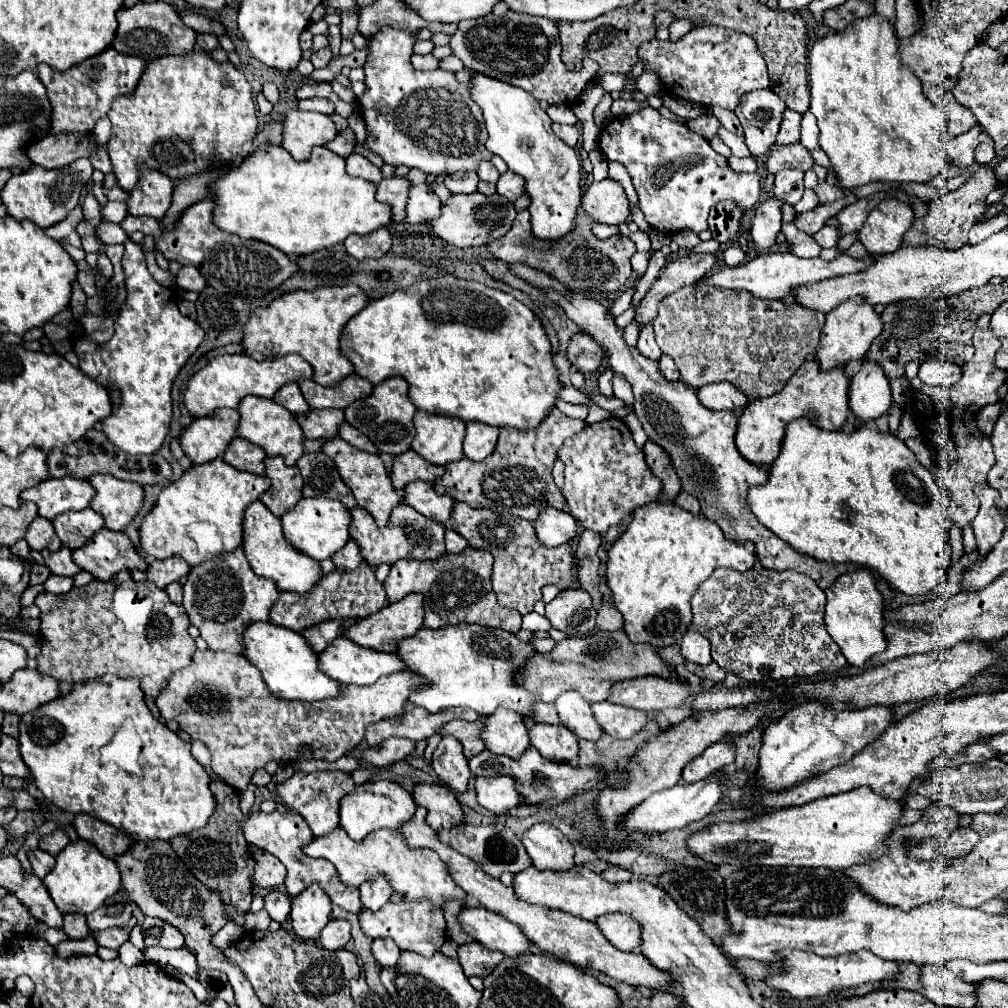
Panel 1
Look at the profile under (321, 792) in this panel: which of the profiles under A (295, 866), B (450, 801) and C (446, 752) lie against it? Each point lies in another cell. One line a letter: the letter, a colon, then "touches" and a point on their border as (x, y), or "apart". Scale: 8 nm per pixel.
A: touches (304, 819)
B: apart
C: apart

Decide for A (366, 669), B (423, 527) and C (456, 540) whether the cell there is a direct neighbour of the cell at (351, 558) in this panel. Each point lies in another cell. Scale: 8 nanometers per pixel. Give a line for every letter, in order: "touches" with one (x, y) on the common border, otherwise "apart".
A: apart
B: touches (359, 548)
C: apart

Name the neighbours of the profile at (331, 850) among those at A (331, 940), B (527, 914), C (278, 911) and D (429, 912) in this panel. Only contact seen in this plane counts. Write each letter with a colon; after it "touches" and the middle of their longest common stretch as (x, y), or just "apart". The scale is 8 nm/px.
A: apart
B: touches (439, 858)
C: apart
D: touches (425, 900)

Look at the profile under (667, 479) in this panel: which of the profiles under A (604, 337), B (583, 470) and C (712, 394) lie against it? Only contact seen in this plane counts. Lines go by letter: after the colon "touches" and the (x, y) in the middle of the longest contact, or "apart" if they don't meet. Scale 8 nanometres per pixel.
A: touches (671, 460)
B: touches (652, 472)
C: apart

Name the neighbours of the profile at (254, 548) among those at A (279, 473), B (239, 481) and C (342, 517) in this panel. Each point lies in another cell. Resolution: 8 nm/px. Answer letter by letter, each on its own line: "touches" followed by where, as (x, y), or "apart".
A: touches (269, 509)
B: touches (243, 520)
C: touches (293, 545)

